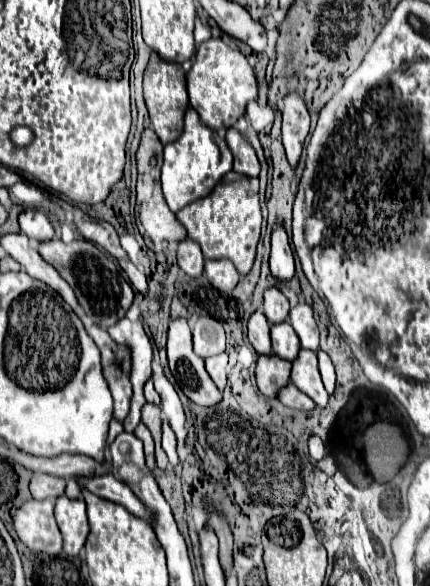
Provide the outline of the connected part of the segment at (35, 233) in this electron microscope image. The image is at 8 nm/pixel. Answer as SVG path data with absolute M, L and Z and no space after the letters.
M28 208L26 212L22 212L20 214L20 228L34 244L42 244L42 240L54 238L54 228L42 210Z

